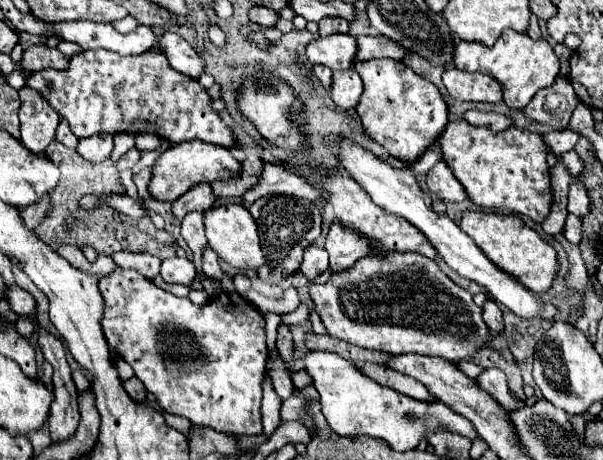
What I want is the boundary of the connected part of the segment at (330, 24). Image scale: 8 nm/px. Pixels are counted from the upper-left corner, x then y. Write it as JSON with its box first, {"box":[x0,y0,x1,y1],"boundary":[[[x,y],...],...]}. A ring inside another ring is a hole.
{"box":[318,19,350,37],"boundary":[[[324,19],[318,25],[320,25],[320,37],[328,37],[334,33],[348,33],[350,27],[346,21],[336,21],[336,19]]]}

